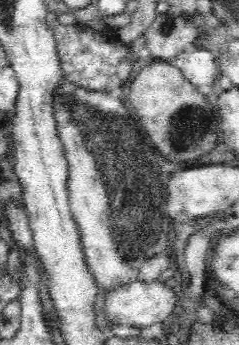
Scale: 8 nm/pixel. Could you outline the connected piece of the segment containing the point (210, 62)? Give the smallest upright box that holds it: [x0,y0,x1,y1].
[171,47,218,96]

